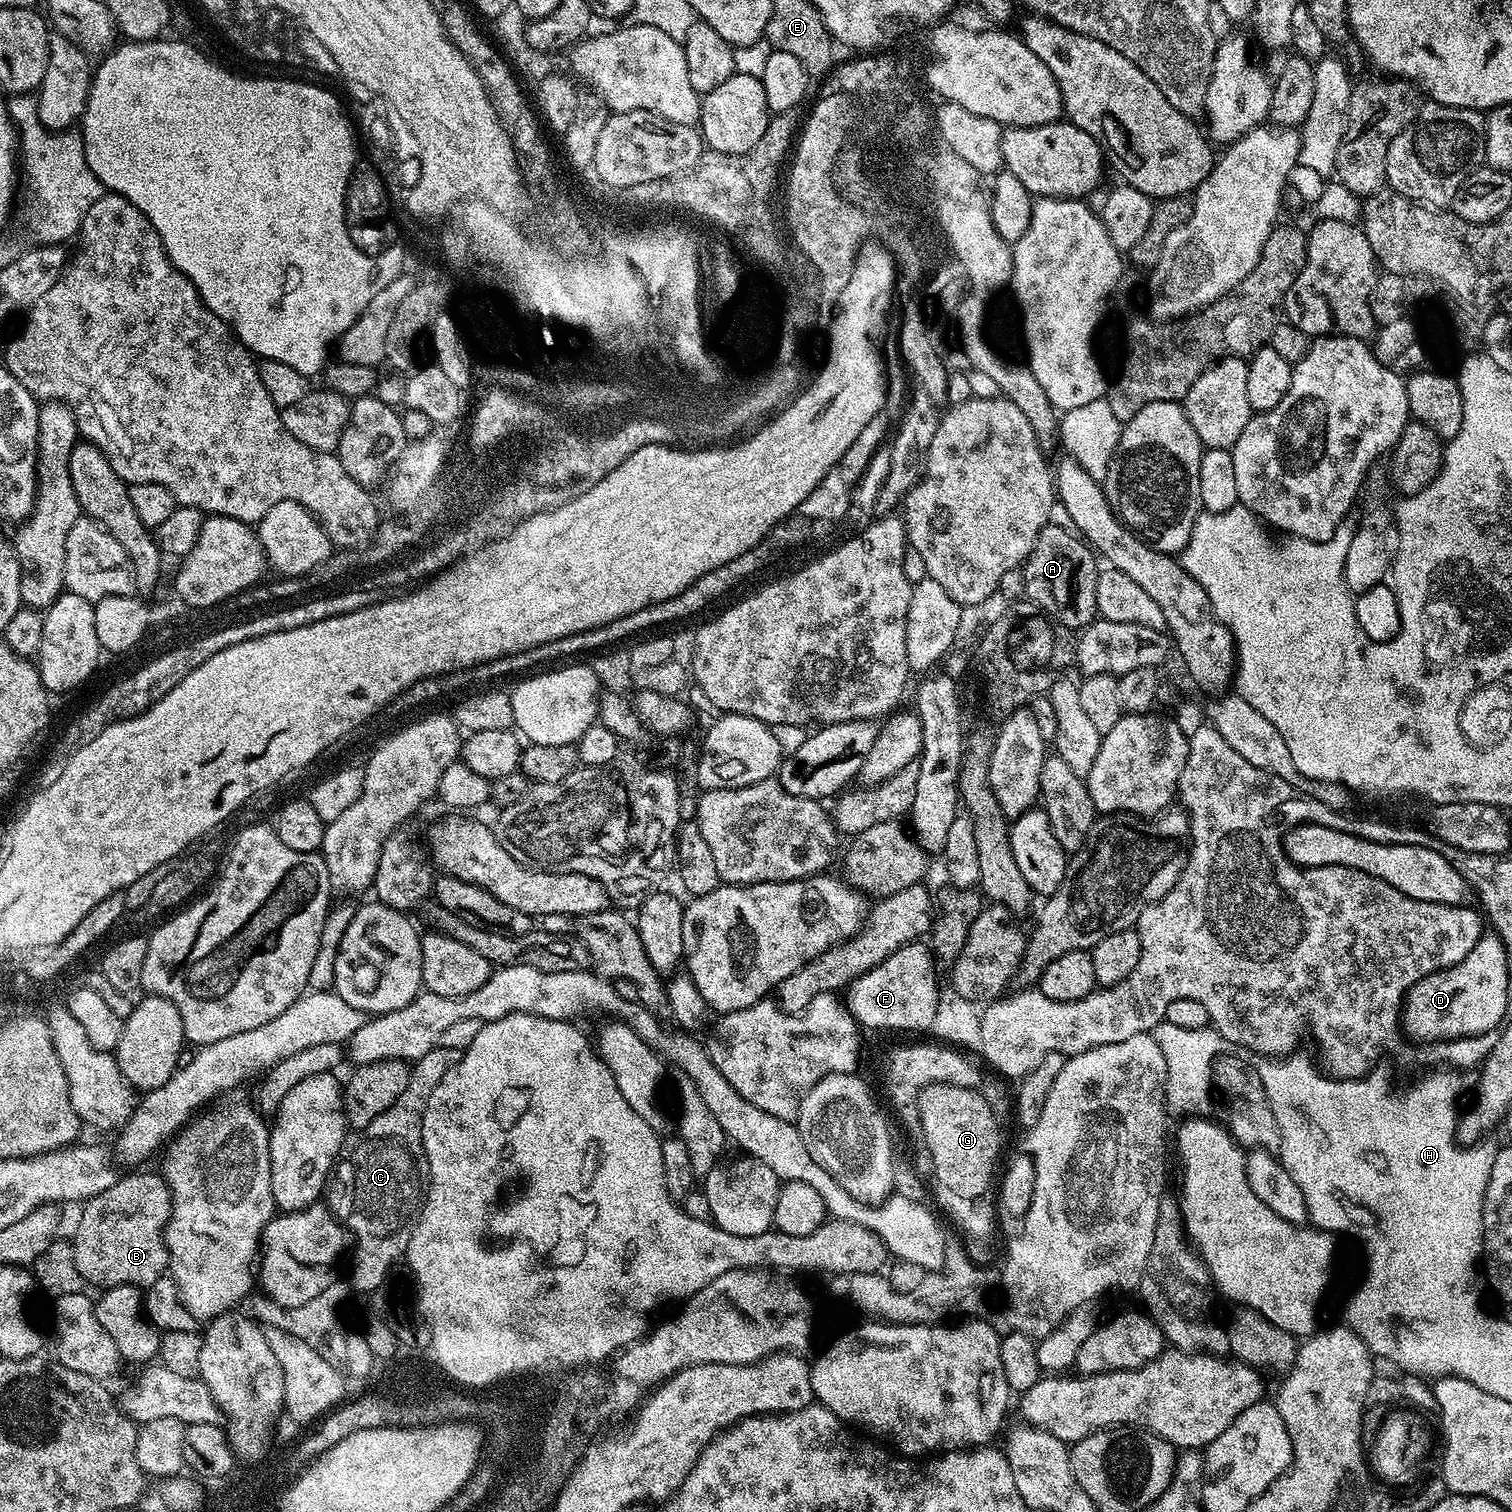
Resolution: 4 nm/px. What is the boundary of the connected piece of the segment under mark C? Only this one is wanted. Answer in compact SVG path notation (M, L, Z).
M437 1046L434 1050L430 1050L430 1054L415 1061L411 1065L410 1082L406 1082L406 1090L402 1090L398 1102L394 1102L390 1110L378 1114L378 1118L374 1118L370 1126L353 1131L339 1157L340 1188L348 1195L341 1198L340 1204L344 1207L345 1214L348 1215L346 1228L354 1241L354 1248L356 1244L356 1261L352 1264L350 1284L357 1293L379 1293L383 1289L388 1273L401 1263L402 1257L407 1253L410 1234L414 1234L414 1226L420 1217L420 1210L426 1195L422 1114L426 1110L426 1102L430 1102L430 1094L434 1094L434 1086L442 1082L442 1074L446 1074L446 1070L450 1070L460 1061L460 1053L458 1050Z

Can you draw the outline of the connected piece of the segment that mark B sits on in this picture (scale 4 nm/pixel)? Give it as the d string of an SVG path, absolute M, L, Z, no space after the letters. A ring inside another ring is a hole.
M142 1172L126 1177L123 1175L116 1180L114 1186L87 1201L83 1208L76 1226L76 1234L72 1237L72 1245L78 1272L82 1274L85 1283L103 1289L113 1288L115 1285L137 1285L146 1290L167 1273L170 1257L166 1231L169 1218L172 1216L172 1194L159 1173Z

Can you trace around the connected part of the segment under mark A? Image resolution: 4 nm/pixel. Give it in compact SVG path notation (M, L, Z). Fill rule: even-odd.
M1050 522L1035 540L1034 550L1023 565L1025 597L1070 630L1082 630L1098 616L1097 578L1099 559L1091 545L1069 527Z

